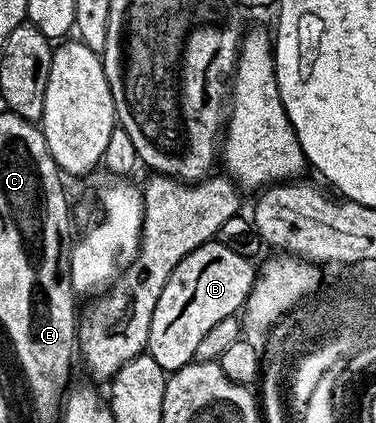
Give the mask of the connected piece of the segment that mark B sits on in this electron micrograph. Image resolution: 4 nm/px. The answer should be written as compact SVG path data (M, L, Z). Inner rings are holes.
M209 243L200 245L194 251L190 251L190 255L186 255L182 259L182 263L178 263L178 267L174 267L174 271L170 275L170 279L166 279L166 287L162 287L162 295L158 295L158 307L154 307L154 319L150 319L150 335L148 336L148 347L146 352L154 359L154 363L158 363L158 367L162 367L166 371L175 371L181 369L183 365L189 364L195 358L198 351L198 343L206 335L206 331L210 331L210 327L214 327L214 323L218 323L218 319L226 319L233 315L239 314L244 308L244 302L247 301L249 295L258 281L257 266L252 266L253 262L249 258L238 255L238 251L234 251L228 244Z

